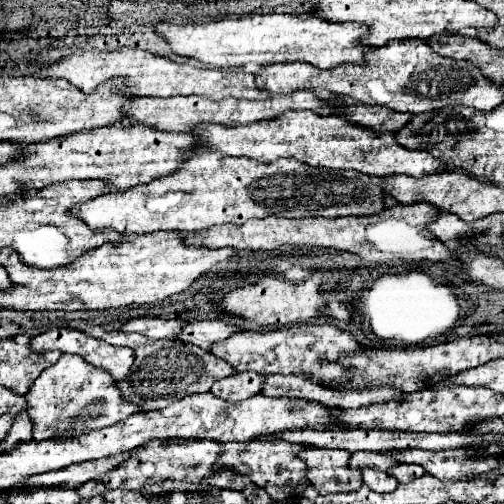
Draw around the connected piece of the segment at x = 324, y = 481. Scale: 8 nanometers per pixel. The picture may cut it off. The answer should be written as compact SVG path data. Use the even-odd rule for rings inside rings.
M308 448L300 452L308 468L308 480L324 496L330 492L354 492L362 486L362 468L350 468L350 450Z

